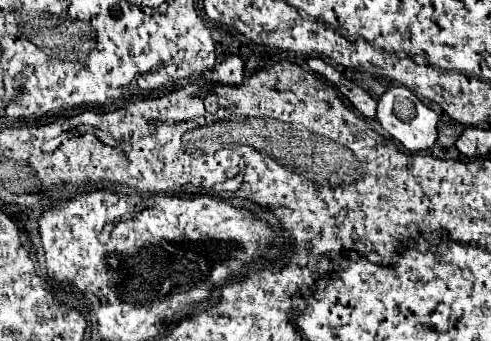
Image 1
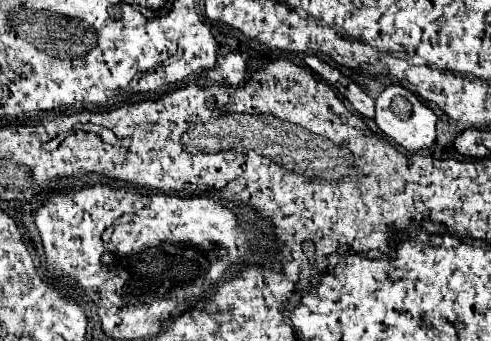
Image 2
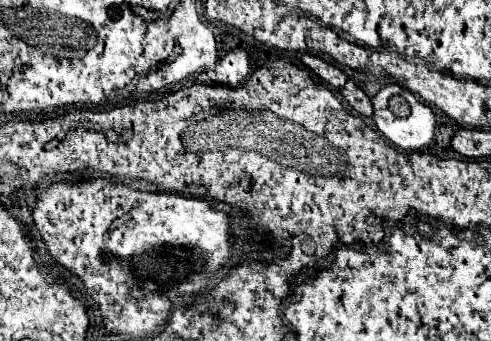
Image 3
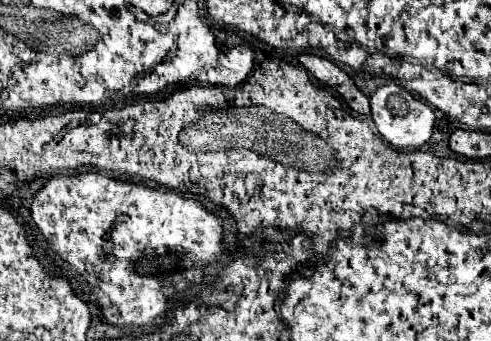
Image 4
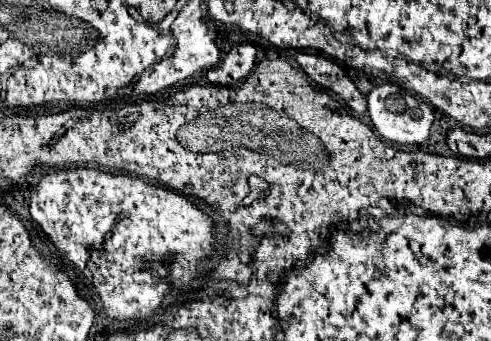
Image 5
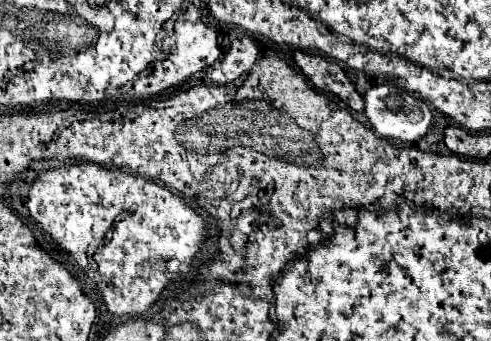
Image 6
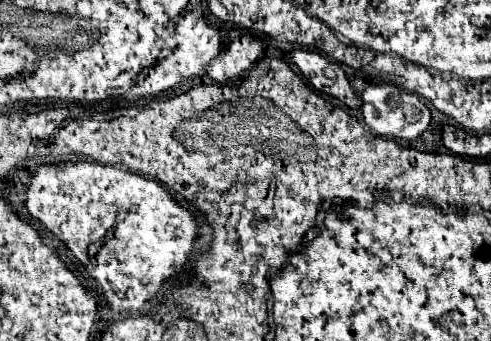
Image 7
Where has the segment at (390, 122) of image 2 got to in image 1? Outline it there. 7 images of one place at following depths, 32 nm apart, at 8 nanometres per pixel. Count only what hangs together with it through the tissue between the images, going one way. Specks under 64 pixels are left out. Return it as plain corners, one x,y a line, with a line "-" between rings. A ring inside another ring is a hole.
404,86
390,88
380,100
378,100
378,114
382,128
400,144
404,144
406,150
418,152
418,150
430,150
438,138
438,116
434,110
430,110
422,100
416,98
416,94

